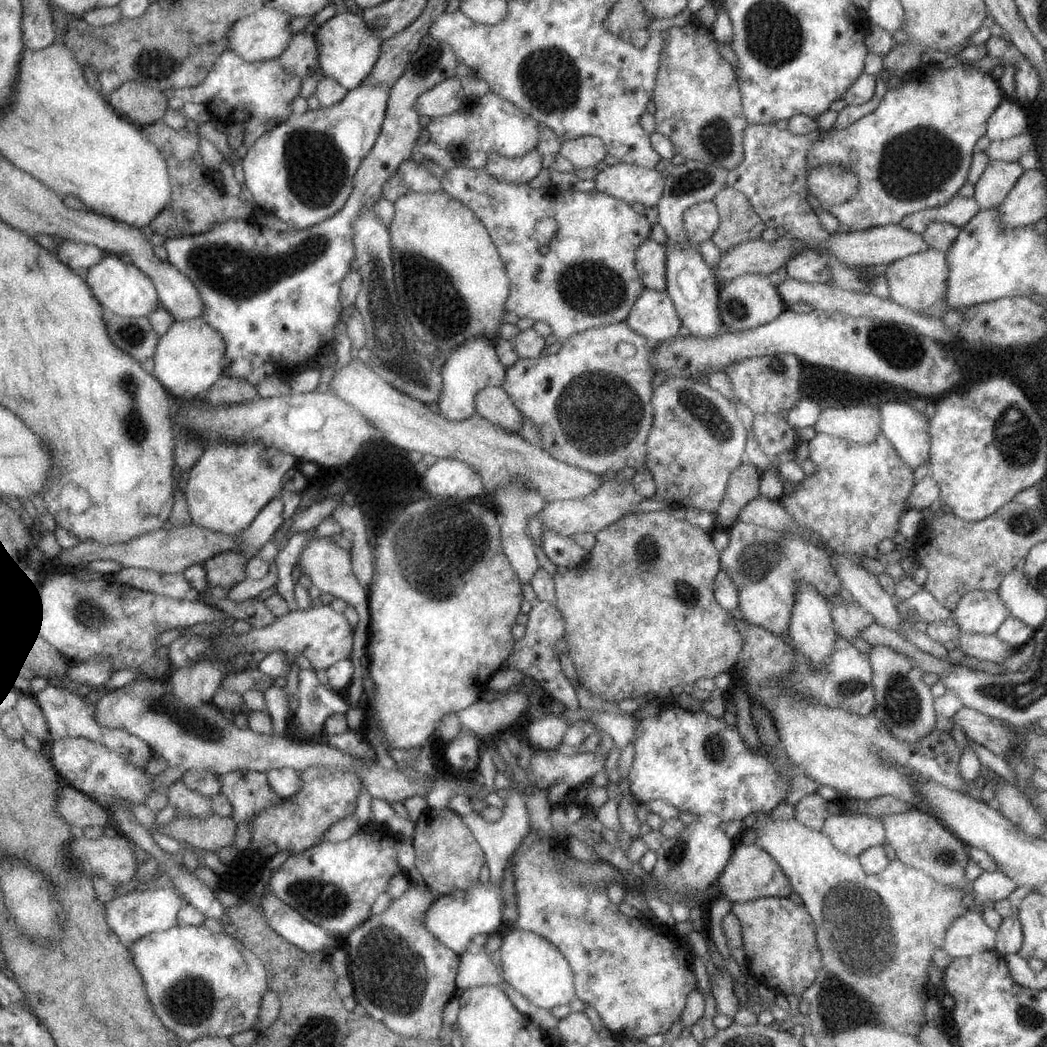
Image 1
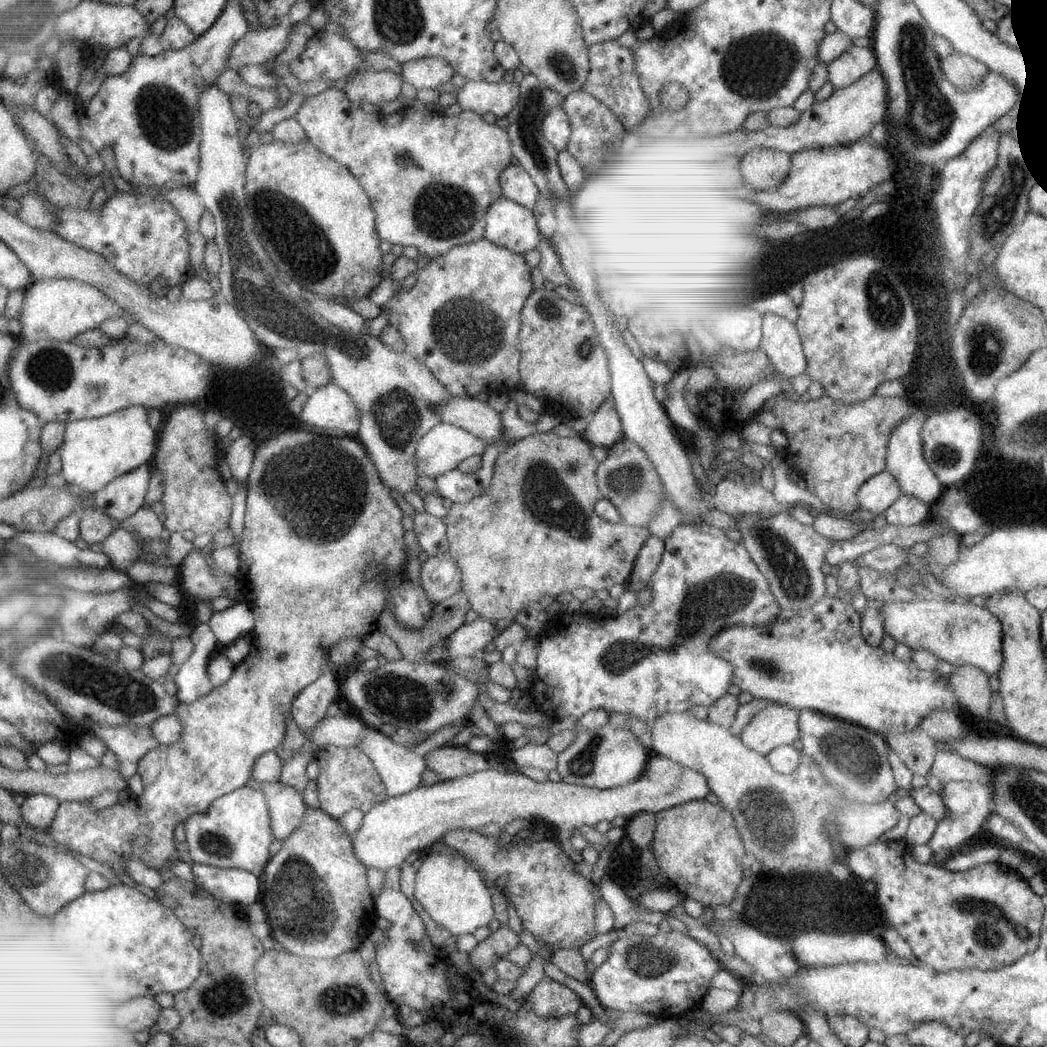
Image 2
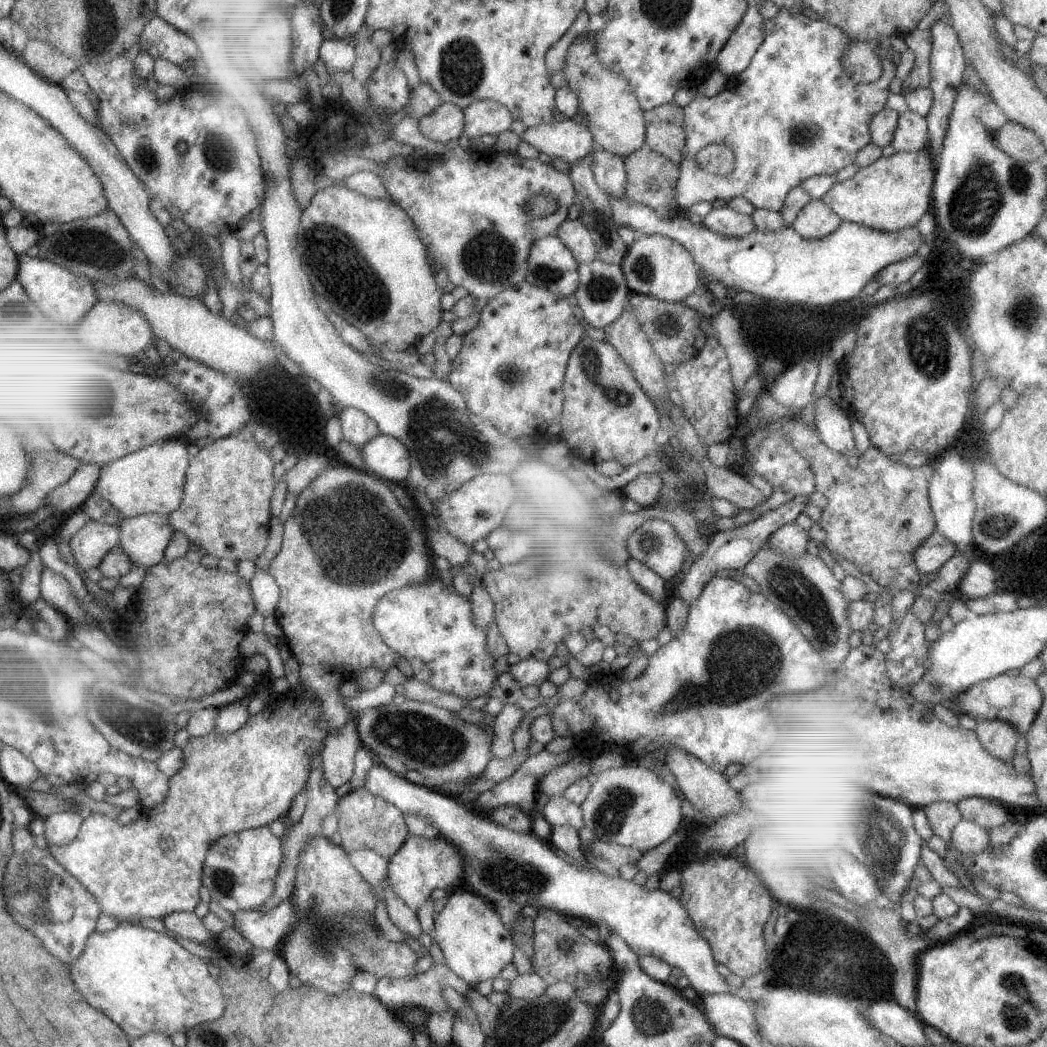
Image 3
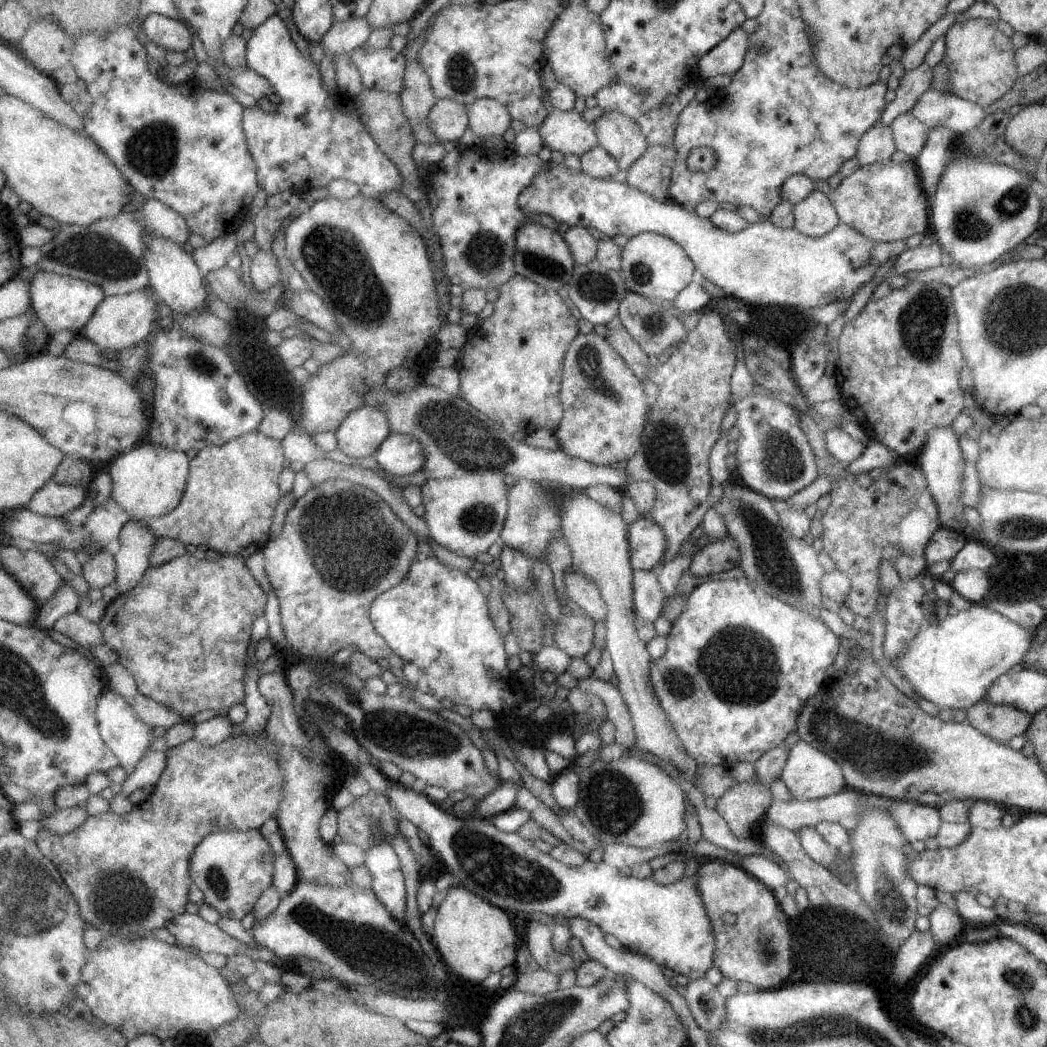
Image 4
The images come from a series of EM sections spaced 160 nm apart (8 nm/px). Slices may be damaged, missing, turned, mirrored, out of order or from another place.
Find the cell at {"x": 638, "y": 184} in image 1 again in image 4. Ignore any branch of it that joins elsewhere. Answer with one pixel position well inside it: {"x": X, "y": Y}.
{"x": 566, "y": 132}

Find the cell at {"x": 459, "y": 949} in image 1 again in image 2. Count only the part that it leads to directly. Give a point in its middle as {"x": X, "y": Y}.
{"x": 409, "y": 822}

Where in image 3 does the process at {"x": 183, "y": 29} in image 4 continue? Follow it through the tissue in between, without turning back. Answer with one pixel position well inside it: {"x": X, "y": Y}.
{"x": 160, "y": 40}

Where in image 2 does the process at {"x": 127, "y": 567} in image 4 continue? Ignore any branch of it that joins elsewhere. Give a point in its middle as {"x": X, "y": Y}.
{"x": 123, "y": 497}

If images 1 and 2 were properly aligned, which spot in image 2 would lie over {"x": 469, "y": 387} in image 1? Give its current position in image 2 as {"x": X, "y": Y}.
{"x": 339, "y": 321}

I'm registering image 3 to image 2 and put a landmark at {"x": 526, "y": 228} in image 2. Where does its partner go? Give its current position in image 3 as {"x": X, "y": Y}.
{"x": 579, "y": 279}

